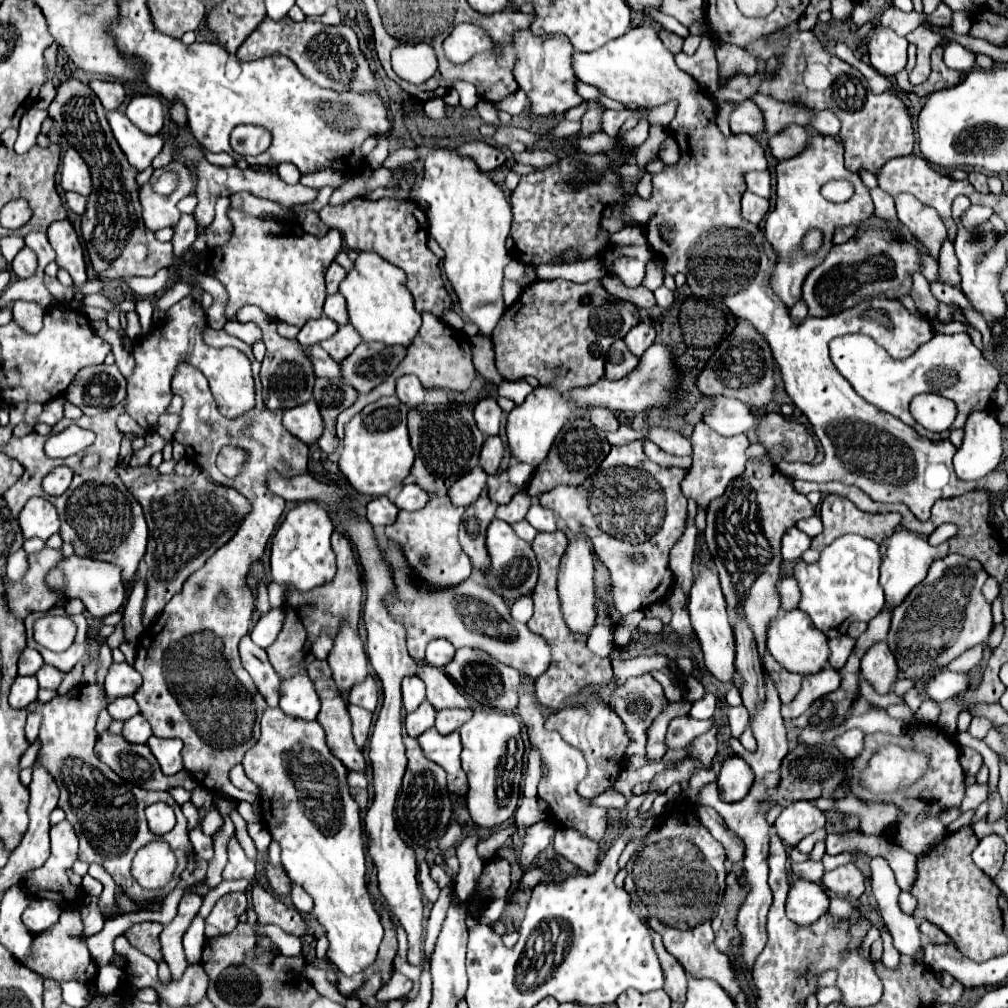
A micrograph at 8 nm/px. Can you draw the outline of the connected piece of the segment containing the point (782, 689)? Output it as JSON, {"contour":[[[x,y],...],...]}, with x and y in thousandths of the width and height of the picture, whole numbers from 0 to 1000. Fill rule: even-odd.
{"contour":[[[762,647],[758,649],[758,663],[760,663],[758,667],[768,677],[772,688],[778,690],[778,698],[784,698],[790,692],[792,685],[794,685],[796,671],[794,669],[788,669],[788,667],[782,667],[780,663],[776,663]]]}

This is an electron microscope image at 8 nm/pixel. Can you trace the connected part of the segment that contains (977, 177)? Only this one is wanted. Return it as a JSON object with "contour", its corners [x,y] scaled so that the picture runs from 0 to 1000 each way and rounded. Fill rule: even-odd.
{"contour":[[[964,169],[964,171],[960,171],[960,179],[962,179],[962,183],[970,188],[970,190],[980,190],[980,183],[978,183],[978,173],[974,173],[974,171],[968,171],[968,169]]]}

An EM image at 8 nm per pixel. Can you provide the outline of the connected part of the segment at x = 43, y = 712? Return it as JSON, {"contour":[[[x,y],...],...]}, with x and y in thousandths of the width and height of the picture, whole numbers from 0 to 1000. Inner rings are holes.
{"contour":[[[83,679],[83,681],[73,681],[67,688],[58,688],[46,698],[36,694],[26,702],[26,706],[38,706],[42,710],[40,744],[36,750],[36,760],[46,762],[50,770],[58,776],[58,782],[60,782],[58,802],[65,806],[65,813],[73,819],[75,829],[79,831],[79,853],[87,857],[97,855],[99,859],[103,859],[111,867],[115,877],[131,893],[139,895],[159,887],[165,889],[167,885],[171,885],[179,873],[179,865],[185,861],[185,855],[192,849],[192,843],[187,833],[185,812],[179,800],[171,794],[167,786],[147,786],[121,774],[115,766],[111,766],[105,758],[101,758],[99,752],[93,748],[95,712],[107,698],[109,694],[99,679]],[[159,794],[165,798],[171,798],[177,812],[173,823],[161,829],[161,833],[169,837],[177,859],[171,873],[163,881],[145,883],[133,873],[133,869],[129,867],[129,859],[131,859],[133,847],[141,839],[159,831],[147,823],[145,812],[143,812],[143,802]]]}

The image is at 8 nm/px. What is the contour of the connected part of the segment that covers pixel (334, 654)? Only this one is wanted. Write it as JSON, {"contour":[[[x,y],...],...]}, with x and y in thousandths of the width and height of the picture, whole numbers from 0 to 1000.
{"contour":[[[343,615],[331,633],[331,643],[325,649],[325,659],[339,688],[345,687],[351,677],[359,677],[359,673],[365,669],[365,651],[359,633]]]}

